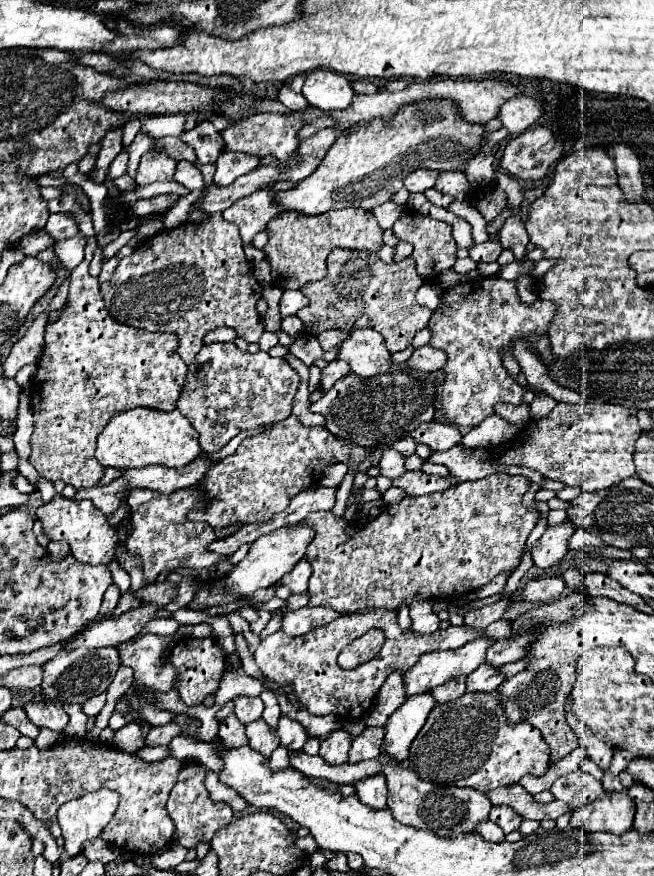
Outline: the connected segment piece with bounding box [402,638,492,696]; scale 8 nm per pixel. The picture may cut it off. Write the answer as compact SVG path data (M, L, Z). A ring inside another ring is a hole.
M478 638L476 642L468 642L468 646L462 646L458 650L422 654L420 660L402 674L406 694L424 694L436 686L446 684L452 678L458 678L462 674L468 676L484 662L484 650L490 644L492 642Z

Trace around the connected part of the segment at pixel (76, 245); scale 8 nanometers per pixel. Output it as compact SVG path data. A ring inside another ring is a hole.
M84 236L68 238L64 242L56 242L54 254L56 254L56 260L60 262L60 266L70 272L70 270L74 270L82 262L84 248L86 248L86 238Z

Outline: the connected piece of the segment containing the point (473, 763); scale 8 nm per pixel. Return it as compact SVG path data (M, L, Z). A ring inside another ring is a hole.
M466 692L448 706L436 706L410 746L404 766L422 780L444 786L468 786L480 792L516 784L524 774L544 776L548 746L528 722L508 724L496 692Z

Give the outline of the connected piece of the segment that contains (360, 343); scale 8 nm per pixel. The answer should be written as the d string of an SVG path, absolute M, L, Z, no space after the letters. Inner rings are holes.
M360 328L338 348L338 360L350 364L350 372L360 378L370 378L388 372L392 360L384 338L374 328Z

